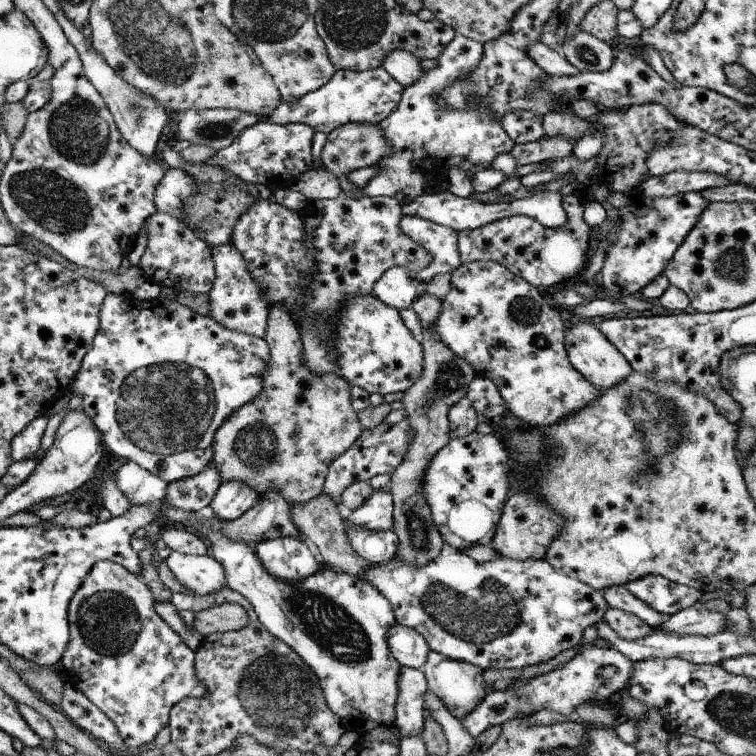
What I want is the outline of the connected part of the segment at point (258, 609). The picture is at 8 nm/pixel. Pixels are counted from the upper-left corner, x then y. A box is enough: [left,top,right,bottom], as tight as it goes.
[202,529,401,736]

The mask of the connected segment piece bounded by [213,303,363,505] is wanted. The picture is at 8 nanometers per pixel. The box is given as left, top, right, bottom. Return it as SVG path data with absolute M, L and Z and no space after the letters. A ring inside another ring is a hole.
M274 303L269 311L267 319L267 330L265 336L262 338L269 347L269 362L265 369L265 375L263 376L263 390L257 398L245 406L238 408L225 424L222 424L215 433L215 442L213 444L214 460L213 464L217 465L220 469L221 478L223 482L226 481L241 481L247 483L256 493L262 496L268 489L278 489L282 494L282 497L286 500L286 503L295 505L296 503L306 503L315 497L318 497L323 492L323 485L329 470L329 467L344 453L352 447L352 444L358 440L363 429L357 418L357 412L352 409L351 397L350 397L350 384L341 376L336 373L329 373L318 377L314 375L309 369L305 368L305 365L301 364L303 347L299 338L297 330L297 324L295 318L291 316L291 313L287 311L285 307L279 303Z

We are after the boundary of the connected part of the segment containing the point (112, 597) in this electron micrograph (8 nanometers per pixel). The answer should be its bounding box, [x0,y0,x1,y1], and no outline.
[59,560,207,748]

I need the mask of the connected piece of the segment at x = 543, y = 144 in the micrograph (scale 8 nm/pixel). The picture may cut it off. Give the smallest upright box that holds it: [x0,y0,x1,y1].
[511,135,575,165]

